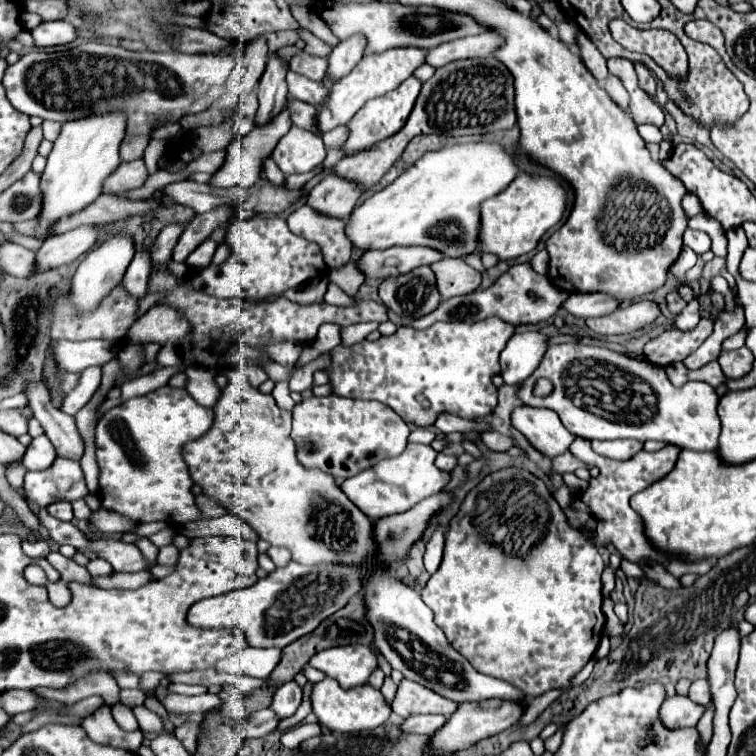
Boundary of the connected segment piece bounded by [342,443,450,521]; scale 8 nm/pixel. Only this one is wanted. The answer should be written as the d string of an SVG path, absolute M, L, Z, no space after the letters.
M410 443L402 455L384 459L378 465L364 469L358 475L346 479L342 483L342 491L346 495L350 495L350 501L354 505L358 505L360 511L366 513L372 521L382 519L386 515L408 511L422 499L440 493L444 489L444 485L448 483L450 475L446 471L440 471L434 465L434 459L436 459L436 451L430 445Z

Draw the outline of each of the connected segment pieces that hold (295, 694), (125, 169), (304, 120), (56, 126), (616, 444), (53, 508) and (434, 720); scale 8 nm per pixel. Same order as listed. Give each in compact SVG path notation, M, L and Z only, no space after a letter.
M288 681L274 693L274 701L270 707L276 711L280 719L284 719L294 715L294 711L302 703L302 697L304 697L304 689L296 681Z
M136 159L132 163L120 165L106 181L104 181L104 193L116 193L116 191L126 191L140 187L146 181L146 165L144 159Z
M290 99L290 119L296 127L302 127L302 129L310 129L314 131L314 117L316 117L316 109L314 105L308 105L308 103L302 103L298 99Z
M43 121L42 130L44 138L54 142L61 131L61 125L58 122Z
M616 439L616 441L592 441L592 449L608 459L625 461L642 449L642 443L636 439Z
M58 501L48 505L48 513L60 521L72 521L72 505L68 501Z
M412 715L412 717L404 719L402 731L410 731L410 733L418 733L418 735L432 735L444 723L446 723L446 717L442 717L442 715Z

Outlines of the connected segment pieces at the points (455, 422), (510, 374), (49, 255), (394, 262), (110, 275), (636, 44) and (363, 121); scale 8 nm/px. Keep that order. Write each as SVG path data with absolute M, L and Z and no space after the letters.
M442 413L436 423L434 423L442 433L452 433L452 431L458 431L458 433L468 433L468 431L486 431L486 423L476 423L476 421L468 421L468 419L462 419L462 417L456 417L456 415L448 415L448 413Z
M536 331L514 335L500 353L500 377L506 385L518 385L528 379L546 353L546 337Z
M84 225L76 227L72 231L66 231L62 235L48 237L42 247L36 251L36 273L62 267L66 263L72 263L76 257L86 253L98 237L98 227Z
M396 245L386 251L366 251L354 263L366 279L388 279L410 273L420 265L430 265L440 261L444 255L432 247L412 247Z
M116 231L110 233L98 247L94 247L86 259L82 259L82 263L78 265L74 279L72 279L72 289L74 289L74 297L72 301L76 303L78 311L90 311L94 309L108 293L114 285L118 285L126 273L126 267L130 265L132 257L134 257L134 239L132 235L128 235L126 231Z
M612 19L610 33L622 47L648 53L672 79L688 75L688 57L674 33L664 29L636 29L624 19Z
M414 77L406 79L400 87L396 87L394 91L388 91L386 95L382 97L376 97L376 99L370 99L370 103L366 103L348 123L346 123L346 129L348 129L348 139L344 143L344 155L352 155L354 151L362 151L362 149L368 149L372 147L374 143L380 143L382 139L388 139L390 135L398 133L406 119L410 117L410 111L414 107L414 101L420 93L420 87L422 83Z

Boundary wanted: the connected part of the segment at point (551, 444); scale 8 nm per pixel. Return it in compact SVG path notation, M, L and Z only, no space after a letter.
M518 405L512 411L512 425L544 455L556 457L568 449L574 435L566 431L558 413L544 407Z

